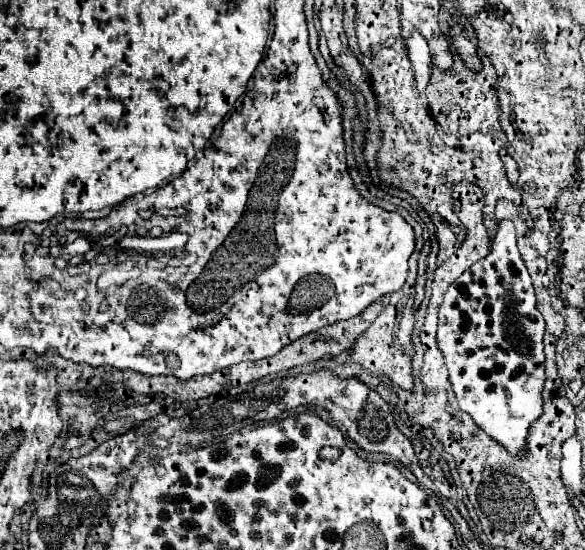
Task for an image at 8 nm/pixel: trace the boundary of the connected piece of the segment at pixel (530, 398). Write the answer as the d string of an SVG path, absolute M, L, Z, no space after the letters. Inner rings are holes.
M503 220L499 222L499 230L493 238L493 242L489 244L489 254L481 260L481 262L475 262L469 270L465 270L445 292L445 298L443 298L443 304L439 306L439 330L437 330L437 342L439 342L439 350L443 352L445 356L445 364L449 368L449 380L453 384L453 390L455 390L455 396L457 396L457 402L459 402L459 408L467 414L471 414L471 418L475 420L475 424L485 430L491 438L495 438L499 444L505 446L505 450L515 456L515 458L523 458L525 452L527 452L527 434L529 434L529 428L531 424L543 414L543 384L545 384L545 354L543 354L543 332L545 332L545 320L543 316L535 310L535 294L533 294L533 284L531 284L531 276L521 260L521 254L517 250L517 242L515 242L515 228L513 228L513 222L509 220Z

